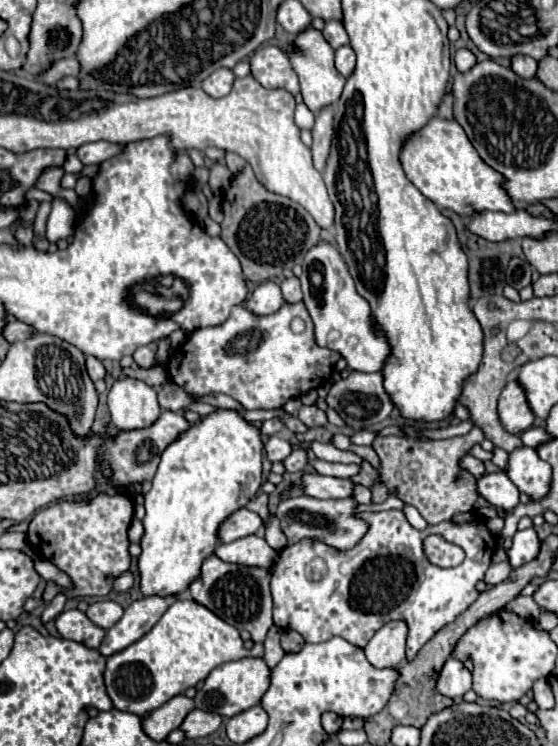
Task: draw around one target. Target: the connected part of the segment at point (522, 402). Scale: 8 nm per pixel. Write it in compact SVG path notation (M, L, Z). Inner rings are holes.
M510 379L504 387L504 391L500 393L498 415L500 415L504 429L510 433L518 435L518 433L532 427L534 413L528 405L528 399L526 399L522 385L516 379Z

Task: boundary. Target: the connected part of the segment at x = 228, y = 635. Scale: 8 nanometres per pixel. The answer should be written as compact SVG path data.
M178 599L144 637L106 657L106 693L116 709L142 717L174 695L204 681L214 667L248 656L253 657L255 653L244 649L236 627L228 625L194 599Z

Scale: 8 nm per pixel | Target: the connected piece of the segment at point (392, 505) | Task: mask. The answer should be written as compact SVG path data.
M390 495L384 503L380 503L380 505L358 505L356 503L356 509L358 511L384 511L384 509L404 509L404 501L400 499L400 497L396 497L396 495Z

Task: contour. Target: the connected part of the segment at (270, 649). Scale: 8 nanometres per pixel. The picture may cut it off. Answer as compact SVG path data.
M274 625L264 641L264 661L268 667L274 667L282 657L284 657L284 651L280 647L280 629Z

